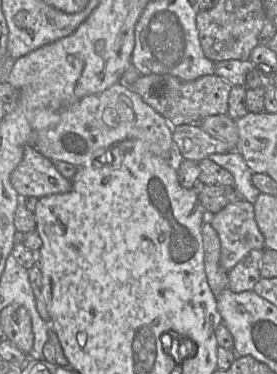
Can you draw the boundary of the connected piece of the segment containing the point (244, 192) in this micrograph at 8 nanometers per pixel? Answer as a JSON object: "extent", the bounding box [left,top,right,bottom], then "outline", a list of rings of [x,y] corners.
{"extent":[209,151,261,204],"outline":[[[238,151],[227,154],[211,154],[209,159],[228,170],[234,177],[234,187],[241,198],[254,204],[261,193],[252,183],[252,170]]]}

